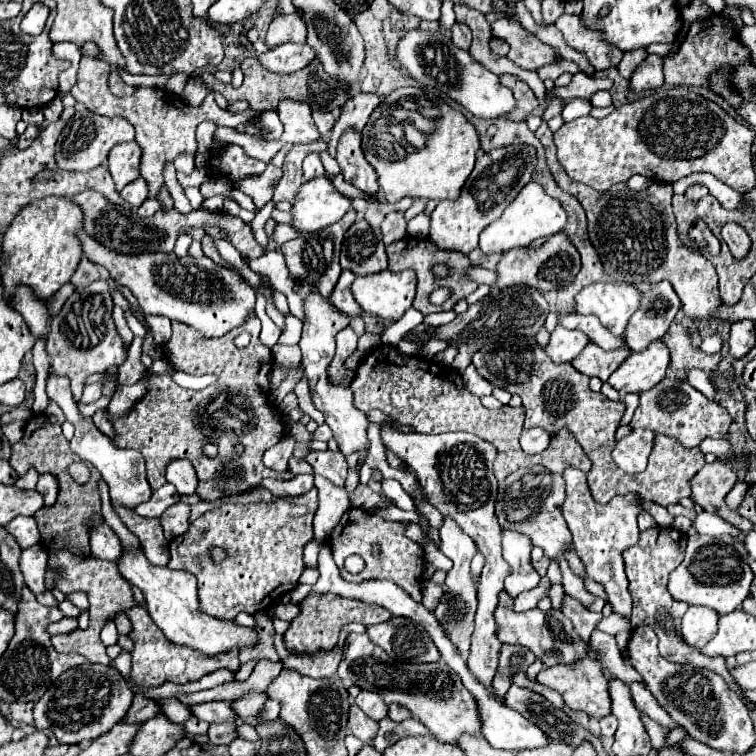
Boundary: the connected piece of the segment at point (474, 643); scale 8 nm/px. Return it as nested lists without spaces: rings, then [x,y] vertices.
[[[389,423],[381,425],[381,439],[387,449],[399,455],[417,475],[427,501],[457,521],[457,525],[477,543],[477,549],[485,555],[485,567],[479,579],[479,607],[475,615],[475,631],[471,639],[471,651],[467,665],[473,675],[491,691],[491,681],[499,665],[499,639],[495,637],[495,619],[493,611],[499,603],[499,593],[503,591],[503,581],[511,573],[511,567],[501,555],[501,527],[495,517],[495,497],[497,497],[497,479],[493,475],[493,459],[497,455],[495,447],[487,441],[481,441],[475,435],[463,431],[443,433],[443,435],[421,435],[421,433],[399,433],[393,431]]]

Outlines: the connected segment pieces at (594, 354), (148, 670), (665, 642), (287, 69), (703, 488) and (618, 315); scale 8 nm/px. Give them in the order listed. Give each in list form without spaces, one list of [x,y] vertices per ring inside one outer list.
[[[589,343],[579,357],[571,361],[571,365],[587,375],[587,377],[599,377],[601,381],[607,381],[609,375],[629,357],[629,349],[615,349],[615,351],[603,351],[601,347],[595,347]]]
[[[131,607],[125,611],[133,623],[133,631],[129,633],[135,649],[131,653],[133,657],[133,681],[137,685],[143,685],[143,687],[157,687],[157,685],[163,685],[167,681],[171,683],[177,683],[177,685],[185,685],[185,683],[191,683],[191,681],[199,681],[203,675],[209,675],[217,669],[229,669],[231,673],[237,673],[241,669],[241,663],[237,659],[237,653],[235,649],[229,651],[229,653],[223,653],[223,655],[217,655],[217,657],[209,657],[209,655],[203,655],[195,649],[189,649],[189,647],[179,647],[171,641],[165,639],[165,635],[159,631],[159,627],[153,623],[153,619],[149,617],[147,609],[145,607]]]
[[[653,527],[651,531],[643,531],[639,537],[639,543],[635,547],[629,547],[627,551],[623,551],[623,561],[625,561],[625,571],[627,571],[627,579],[629,579],[629,591],[633,597],[633,615],[631,615],[631,627],[639,627],[639,625],[649,625],[655,635],[659,637],[659,651],[665,659],[675,661],[675,663],[689,663],[695,667],[705,667],[709,671],[715,671],[717,675],[721,675],[727,685],[737,691],[741,695],[739,685],[733,681],[733,677],[727,671],[727,663],[723,661],[723,657],[705,657],[699,653],[699,649],[689,647],[683,643],[683,639],[679,637],[679,625],[681,625],[681,617],[687,611],[687,603],[675,601],[669,591],[667,591],[667,579],[669,573],[683,561],[683,551],[685,551],[685,535],[677,529],[669,529],[669,527]]]
[[[285,43],[275,49],[265,51],[259,55],[259,61],[263,67],[275,73],[295,73],[303,67],[307,67],[315,59],[315,51],[307,43],[297,45],[297,43]]]
[[[723,461],[707,463],[691,479],[691,489],[693,489],[691,499],[697,505],[701,505],[705,511],[717,513],[727,523],[737,527],[741,534],[736,539],[742,542],[745,533],[753,529],[753,524],[725,505],[725,495],[733,489],[735,483],[737,483],[737,473],[727,463],[723,463]]]
[[[593,283],[591,287],[585,287],[575,297],[575,313],[579,315],[595,315],[603,327],[607,327],[613,335],[621,337],[629,317],[639,309],[639,291],[627,283]]]

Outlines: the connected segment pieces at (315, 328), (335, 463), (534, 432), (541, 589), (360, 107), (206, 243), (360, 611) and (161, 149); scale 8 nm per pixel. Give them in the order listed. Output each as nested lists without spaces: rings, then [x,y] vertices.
[[[315,293],[305,295],[305,313],[307,313],[307,319],[303,323],[303,337],[301,337],[299,347],[303,351],[303,367],[305,367],[305,377],[309,381],[313,405],[325,415],[325,423],[331,427],[333,437],[339,443],[341,453],[359,453],[359,451],[367,453],[365,431],[367,431],[369,421],[367,421],[367,415],[363,411],[357,411],[353,407],[353,393],[349,389],[353,375],[347,375],[343,379],[343,383],[333,385],[329,379],[329,373],[327,373],[331,359],[335,355],[335,335],[337,335],[337,331],[341,331],[349,325],[349,317],[339,313],[329,303],[329,299],[323,299],[319,293],[317,295]]]
[[[309,449],[305,461],[315,469],[315,473],[327,477],[329,481],[333,481],[333,483],[339,485],[339,487],[345,485],[347,469],[349,469],[345,457],[343,457],[343,459],[337,459],[337,453],[333,453],[333,451],[325,451],[325,453],[321,453],[321,451],[313,451],[313,449]]]
[[[527,429],[521,433],[521,449],[527,454],[535,455],[544,451],[550,443],[545,429]]]
[[[543,577],[543,579],[541,579],[541,583],[539,583],[539,587],[531,589],[531,591],[524,591],[517,596],[517,599],[513,601],[515,611],[529,611],[529,609],[537,607],[539,599],[547,595],[547,589],[549,589],[549,579],[547,579],[547,577]]]
[[[355,93],[341,109],[341,117],[339,121],[335,123],[335,127],[331,129],[331,133],[328,140],[327,150],[331,157],[337,155],[337,143],[343,135],[343,131],[349,131],[349,129],[356,129],[361,132],[367,124],[369,115],[373,113],[373,109],[379,105],[379,95],[375,93]]]
[[[205,235],[205,239],[201,241],[201,247],[203,247],[203,253],[205,253],[205,257],[211,257],[211,261],[213,263],[219,263],[219,265],[223,265],[223,267],[229,267],[229,263],[219,255],[219,251],[215,249],[215,243],[213,243],[213,237],[209,237],[209,235]]]
[[[309,595],[304,600],[301,615],[293,619],[289,631],[283,635],[283,645],[293,655],[317,655],[319,651],[331,651],[337,645],[339,633],[347,623],[359,621],[365,625],[383,623],[391,619],[391,613],[379,605],[369,605],[356,599],[346,599],[339,595]]]
[[[83,55],[81,63],[79,63],[79,71],[77,71],[77,83],[73,85],[71,95],[75,97],[75,101],[83,103],[89,111],[105,115],[105,117],[123,117],[135,127],[135,141],[141,147],[141,177],[147,181],[151,199],[155,199],[157,191],[163,187],[165,161],[173,161],[181,153],[195,155],[195,151],[197,151],[195,129],[201,121],[213,121],[219,126],[235,129],[235,127],[255,121],[259,117],[259,111],[255,111],[251,107],[243,113],[229,113],[229,111],[219,109],[213,99],[213,93],[209,93],[199,107],[191,107],[181,97],[177,97],[165,89],[157,89],[157,87],[137,87],[135,93],[129,97],[115,97],[107,87],[109,71],[111,69],[105,61]]]

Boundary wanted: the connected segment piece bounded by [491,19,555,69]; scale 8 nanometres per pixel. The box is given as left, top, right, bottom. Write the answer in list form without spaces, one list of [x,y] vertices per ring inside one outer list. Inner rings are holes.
[[[497,19],[491,23],[491,33],[497,39],[503,39],[509,43],[507,57],[517,63],[521,69],[531,69],[531,63],[539,67],[539,63],[549,63],[555,57],[555,51],[541,43],[535,35],[525,31],[517,21],[513,19]]]

